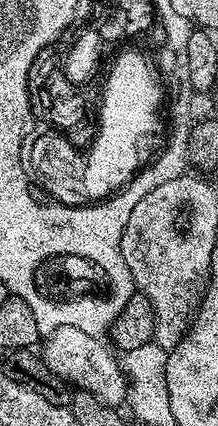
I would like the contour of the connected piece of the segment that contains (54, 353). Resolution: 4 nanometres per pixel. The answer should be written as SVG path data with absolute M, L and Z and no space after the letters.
M58 326L43 337L42 359L46 366L73 389L94 394L103 404L119 409L128 398L128 378L122 364L112 357L105 341L98 336L78 330L78 326Z

